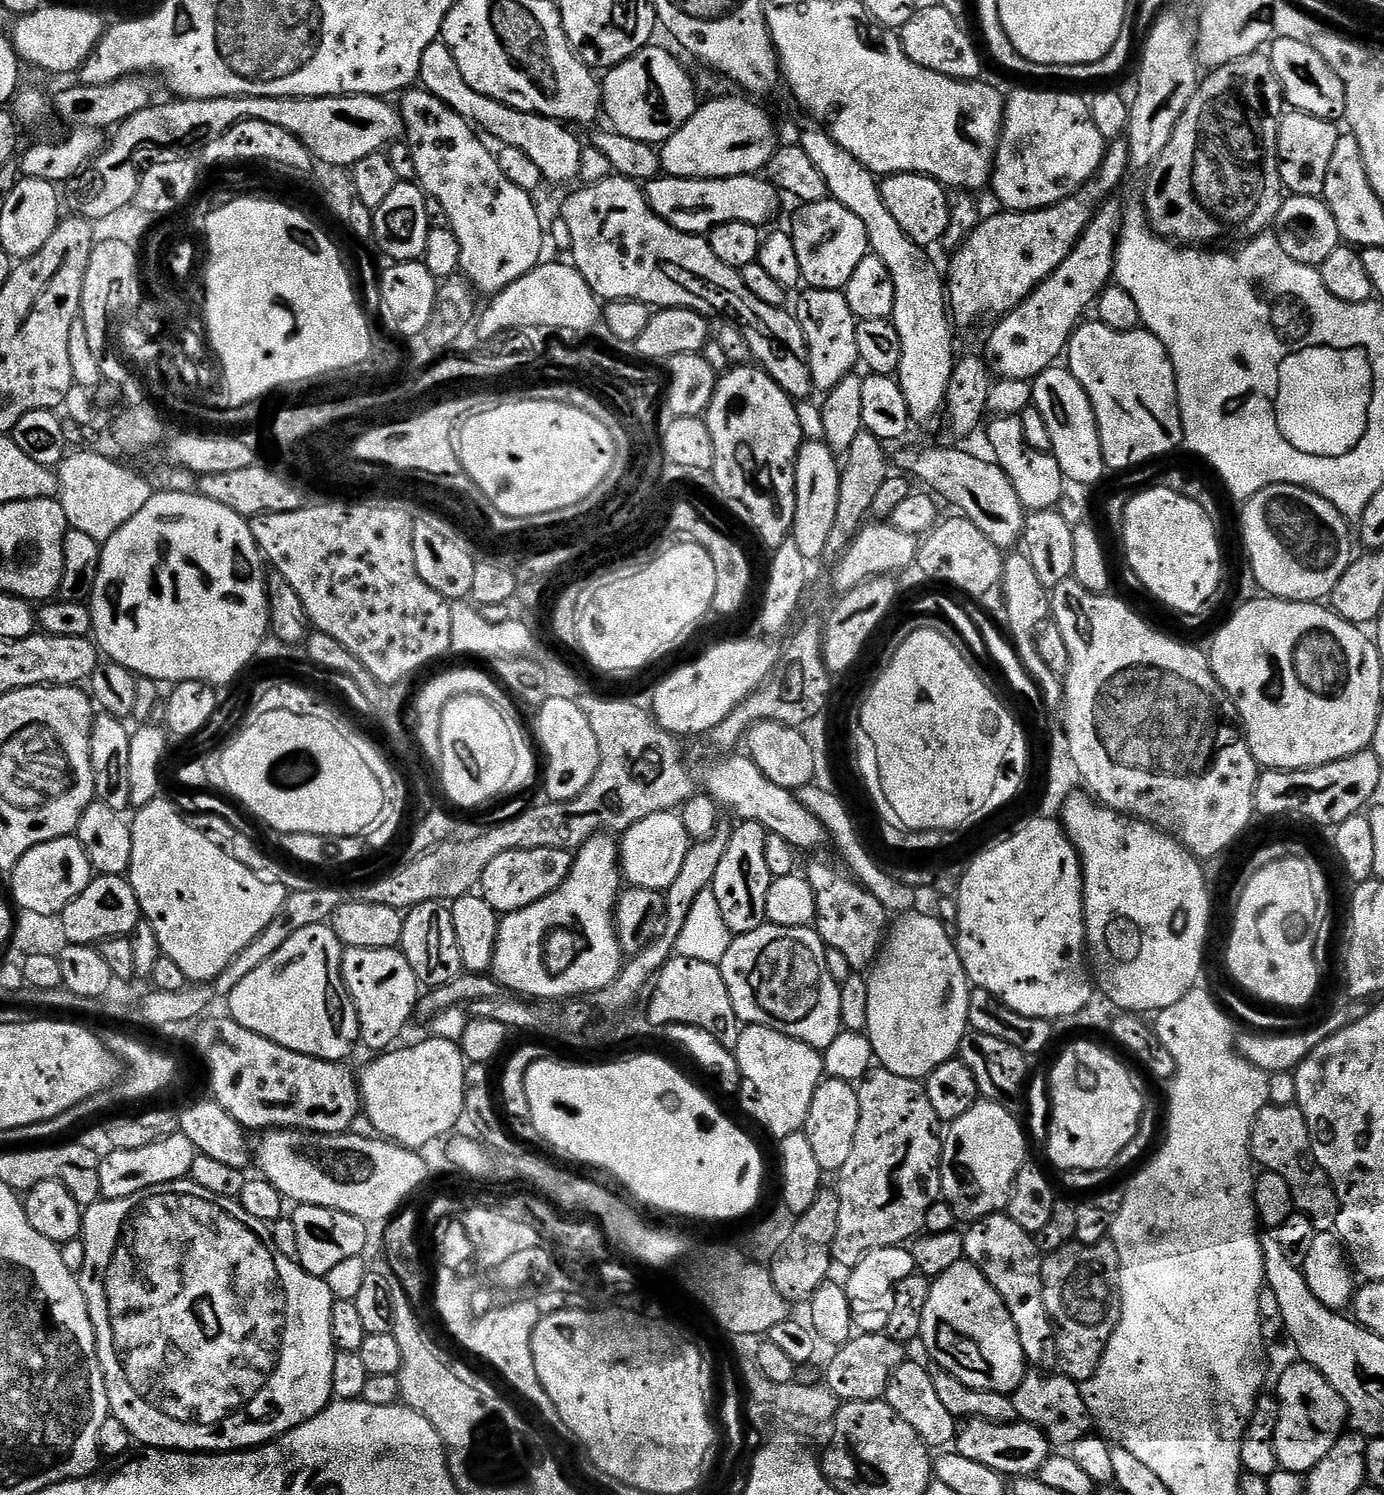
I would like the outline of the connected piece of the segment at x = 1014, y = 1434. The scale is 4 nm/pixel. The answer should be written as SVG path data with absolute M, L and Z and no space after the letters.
M964 1418L956 1425L954 1451L963 1458L982 1463L1005 1478L1032 1478L1039 1473L1042 1462L1053 1455L1054 1448L1048 1443L1048 1435L1043 1430L1033 1424L1025 1424L1019 1418L1010 1424L995 1424L982 1418Z

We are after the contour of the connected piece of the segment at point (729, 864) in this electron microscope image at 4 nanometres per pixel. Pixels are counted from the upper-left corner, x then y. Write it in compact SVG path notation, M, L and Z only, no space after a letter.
M740 820L737 825L736 829L731 829L726 854L722 854L722 862L718 862L710 889L714 898L718 898L722 922L726 922L733 937L758 930L766 923L766 890L770 890L774 879L770 874L770 866L766 866L768 829L757 820Z

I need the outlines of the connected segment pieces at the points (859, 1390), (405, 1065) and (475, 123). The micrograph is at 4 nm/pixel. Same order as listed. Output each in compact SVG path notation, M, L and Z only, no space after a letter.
M866 1332L853 1335L851 1340L835 1349L832 1361L827 1361L824 1379L829 1390L841 1402L870 1402L882 1400L886 1394L886 1386L890 1382L890 1374L898 1370L898 1366L906 1359L905 1345L899 1344L884 1332Z
M427 1039L421 1044L412 1044L409 1048L397 1047L395 1050L377 1055L380 1057L373 1064L366 1065L364 1073L359 1073L358 1076L363 1115L365 1117L368 1115L369 1122L380 1131L377 1133L383 1139L413 1150L424 1150L427 1144L434 1143L439 1136L447 1137L453 1131L451 1128L459 1122L460 1115L465 1115L466 1112L464 1106L466 1061L459 1043L454 1040Z
M443 42L426 46L422 54L419 83L425 92L434 94L434 98L438 98L450 110L457 112L485 137L493 136L494 139L501 140L499 143L505 148L522 150L522 154L528 155L534 161L534 166L538 166L541 177L547 183L550 181L562 184L572 179L575 181L579 177L584 148L579 138L572 133L575 131L571 127L565 126L561 121L552 120L549 116L523 112L494 98L478 94L478 90L471 88L466 78L462 78L462 70L458 70L454 54Z

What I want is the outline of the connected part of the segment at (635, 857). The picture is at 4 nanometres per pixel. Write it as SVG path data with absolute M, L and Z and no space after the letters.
M675 811L659 812L650 814L650 818L642 818L642 822L634 822L634 826L619 837L618 847L620 871L631 887L665 893L674 878L678 878L682 862L686 862L690 837L682 818Z

